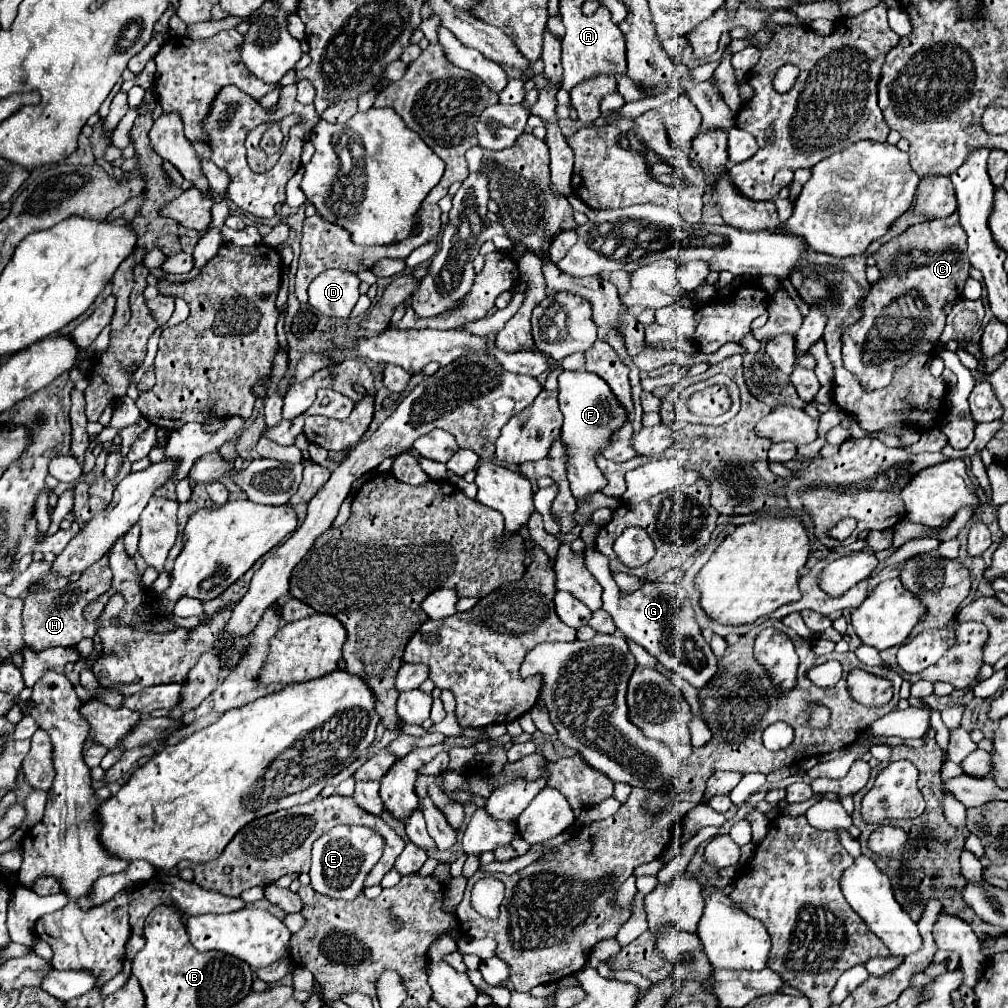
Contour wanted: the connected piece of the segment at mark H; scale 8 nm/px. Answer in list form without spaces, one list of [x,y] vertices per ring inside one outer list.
[[[107,555],[99,559],[99,563],[91,565],[83,575],[65,585],[59,591],[39,591],[39,593],[29,593],[25,597],[25,607],[23,607],[23,623],[25,623],[25,643],[33,649],[49,649],[49,647],[75,647],[81,639],[85,637],[95,637],[99,625],[91,625],[83,617],[83,609],[107,593],[111,589],[111,569],[109,569],[109,559]]]

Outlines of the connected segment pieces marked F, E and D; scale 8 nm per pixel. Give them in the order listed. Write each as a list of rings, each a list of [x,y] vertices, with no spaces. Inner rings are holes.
[[[563,371],[559,375],[559,405],[565,415],[561,439],[569,447],[567,479],[571,483],[575,501],[583,503],[591,493],[603,491],[603,487],[607,485],[607,479],[603,477],[599,467],[595,467],[595,455],[603,453],[611,433],[627,421],[627,415],[615,395],[611,395],[607,383],[599,379],[599,375],[589,371]]]
[[[339,825],[333,827],[327,835],[315,841],[313,859],[311,859],[311,887],[333,899],[355,899],[363,891],[363,881],[367,873],[383,855],[385,841],[383,837],[363,825]]]
[[[327,269],[309,285],[309,303],[327,317],[349,317],[359,299],[359,285],[355,273]]]

